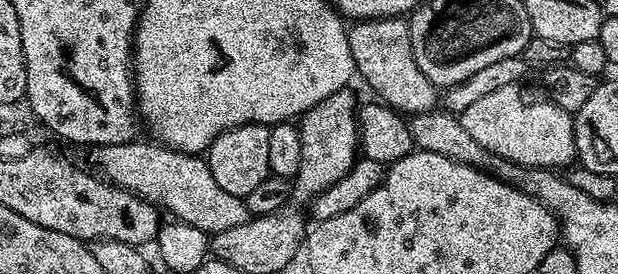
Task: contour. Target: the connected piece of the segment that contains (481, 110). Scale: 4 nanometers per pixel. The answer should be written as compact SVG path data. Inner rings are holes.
M517 84L500 86L500 90L468 106L468 110L460 113L464 130L468 130L470 137L480 142L484 150L514 164L523 164L525 168L562 170L576 156L573 115L546 98L525 100L522 90Z

